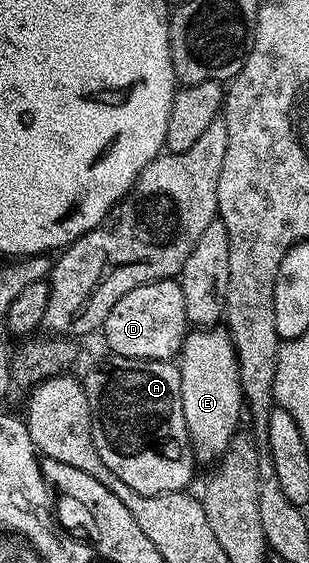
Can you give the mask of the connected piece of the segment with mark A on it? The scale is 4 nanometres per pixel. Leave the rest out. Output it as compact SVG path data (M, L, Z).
M112 355L108 364L85 376L85 387L91 411L91 433L101 454L101 462L137 490L137 494L152 496L190 489L197 461L191 449L189 430L185 426L185 410L181 406L181 374L171 360L131 360L127 356Z

